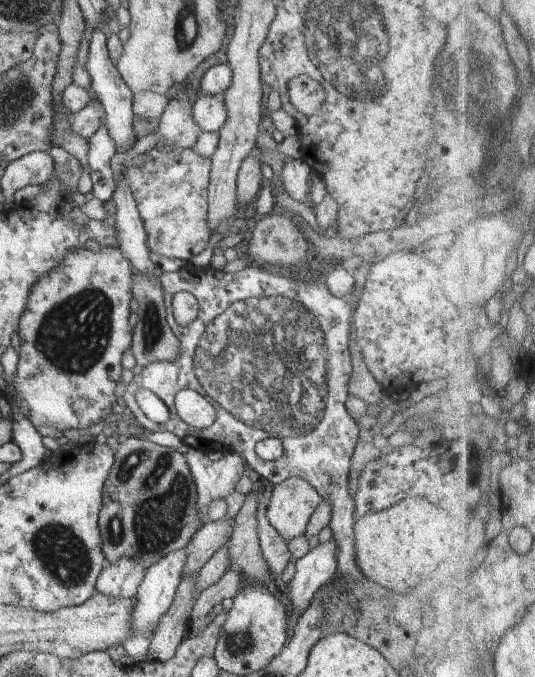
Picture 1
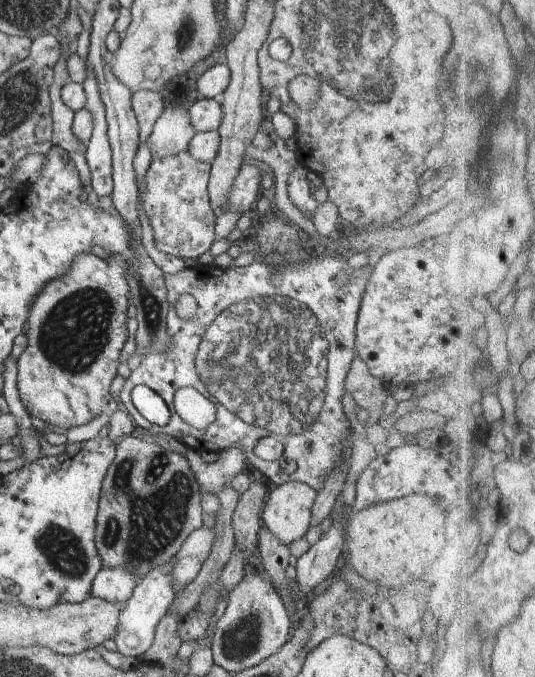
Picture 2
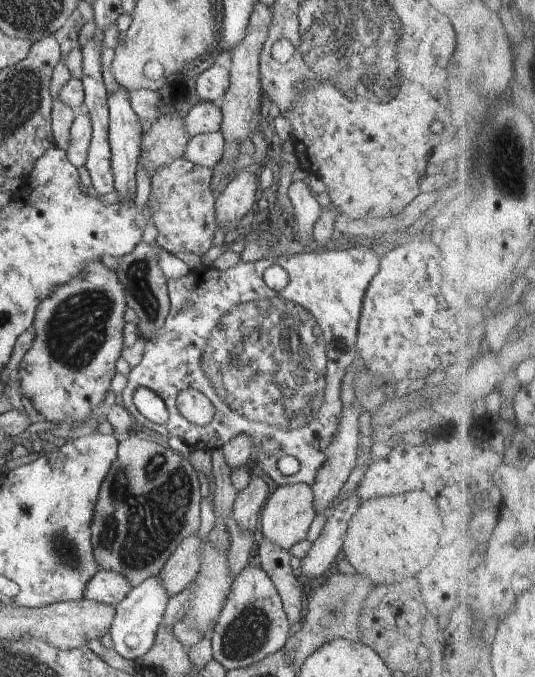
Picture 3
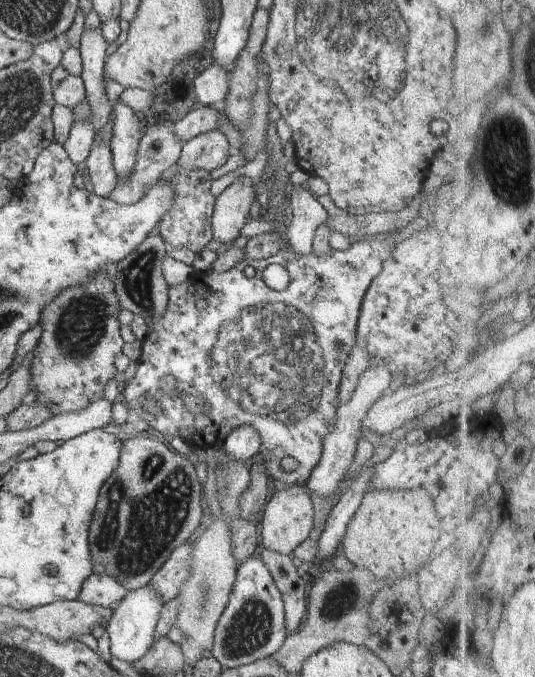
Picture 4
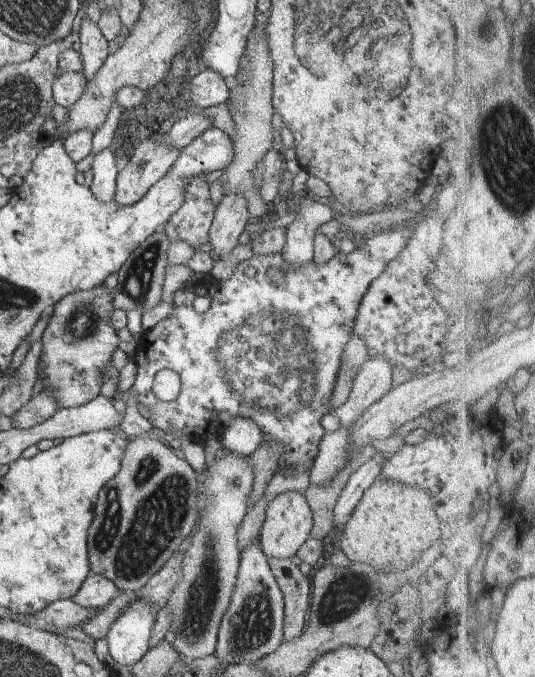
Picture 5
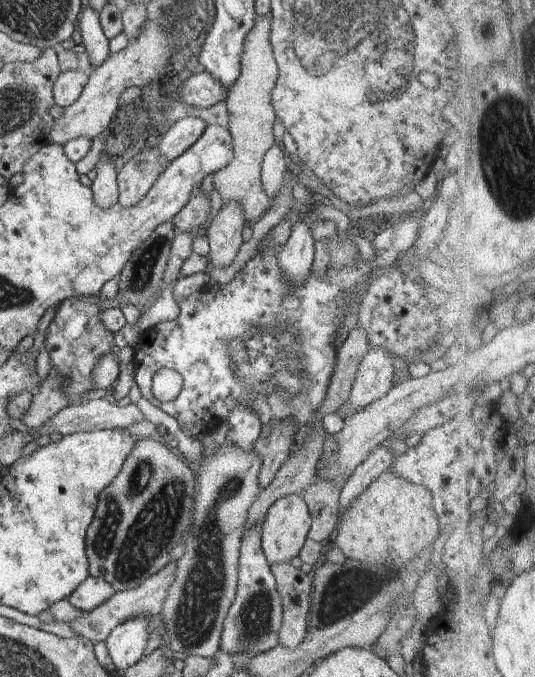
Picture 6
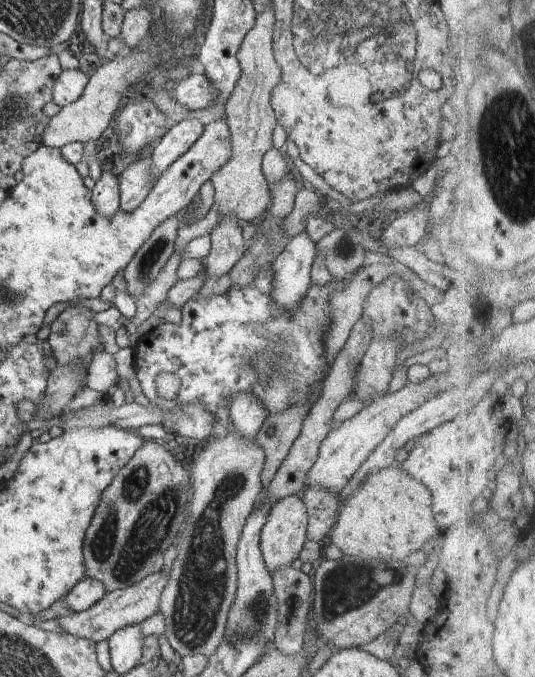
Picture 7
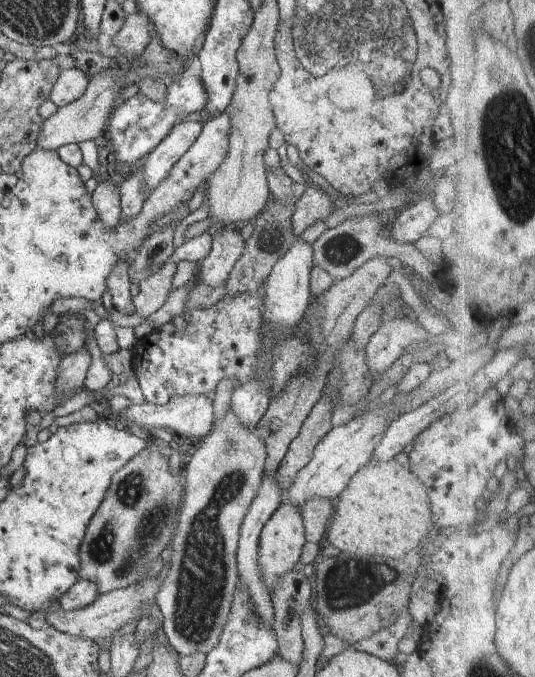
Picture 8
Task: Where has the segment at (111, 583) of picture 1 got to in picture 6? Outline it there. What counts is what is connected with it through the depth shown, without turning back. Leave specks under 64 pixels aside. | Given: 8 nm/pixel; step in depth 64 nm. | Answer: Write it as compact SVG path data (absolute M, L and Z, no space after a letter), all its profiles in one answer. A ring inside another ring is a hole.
M89 575L84 582L76 587L76 590L73 590L68 599L73 607L84 612L90 612L106 602L115 592L115 588L101 576Z

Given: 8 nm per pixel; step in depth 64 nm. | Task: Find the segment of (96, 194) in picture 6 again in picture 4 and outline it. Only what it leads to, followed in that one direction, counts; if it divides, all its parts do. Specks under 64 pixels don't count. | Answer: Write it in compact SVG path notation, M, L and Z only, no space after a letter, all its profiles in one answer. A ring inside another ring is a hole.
M99 141L94 142L89 157L85 161L94 193L108 198L119 182L114 168L111 145Z

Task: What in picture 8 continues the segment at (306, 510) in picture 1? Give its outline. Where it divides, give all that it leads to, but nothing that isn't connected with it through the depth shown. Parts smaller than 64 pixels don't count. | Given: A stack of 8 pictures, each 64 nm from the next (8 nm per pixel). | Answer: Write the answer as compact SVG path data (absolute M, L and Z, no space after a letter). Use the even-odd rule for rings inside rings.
M284 500L263 526L259 536L258 562L261 576L264 577L265 585L270 591L273 590L280 577L294 569L294 565L301 558L304 543L301 508L292 504L290 500Z

